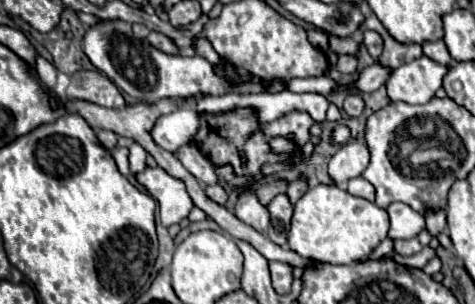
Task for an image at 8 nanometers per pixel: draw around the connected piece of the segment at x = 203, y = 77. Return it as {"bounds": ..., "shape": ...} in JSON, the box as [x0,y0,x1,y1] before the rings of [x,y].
{"bounds":[84,21,264,103],"shape":[[[98,21],[90,25],[84,33],[84,53],[90,63],[102,71],[122,93],[130,95],[132,99],[152,103],[156,99],[182,99],[190,95],[224,95],[224,93],[262,93],[264,87],[260,83],[246,83],[240,87],[230,87],[224,77],[212,71],[212,65],[196,55],[196,57],[182,57],[182,55],[166,55],[156,47],[150,47],[146,39],[138,39],[132,33],[132,23],[128,21]]]}

